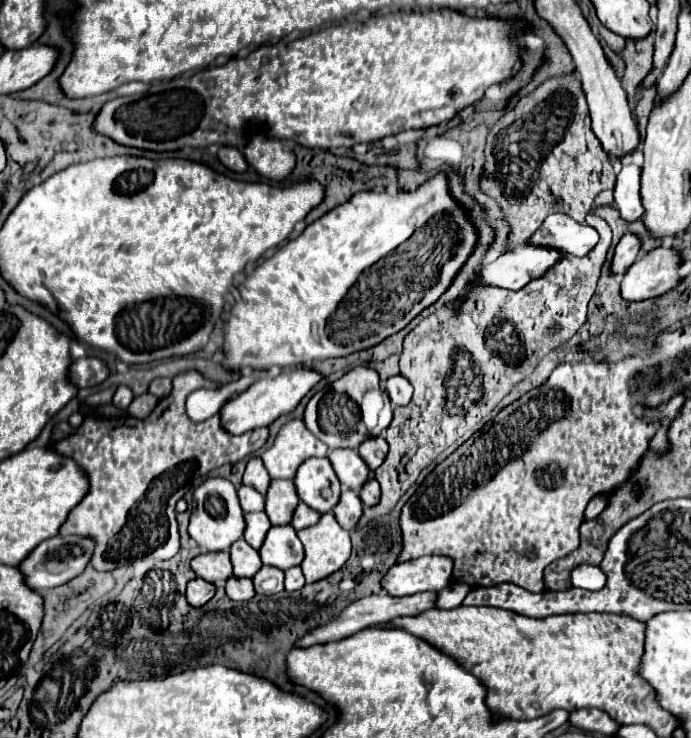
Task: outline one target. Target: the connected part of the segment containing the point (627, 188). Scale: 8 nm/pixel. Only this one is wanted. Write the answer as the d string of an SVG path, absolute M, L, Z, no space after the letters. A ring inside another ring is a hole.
M624 165L618 173L614 187L614 205L626 221L640 219L644 215L644 205L640 197L640 179L642 169L636 165Z

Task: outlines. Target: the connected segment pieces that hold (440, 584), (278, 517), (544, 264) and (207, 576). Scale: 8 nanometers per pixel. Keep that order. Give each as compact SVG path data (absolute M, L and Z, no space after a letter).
M444 555L418 557L396 563L382 581L386 593L394 597L414 595L422 591L442 591L452 581L452 559Z
M272 481L266 495L266 515L272 525L290 525L298 501L292 481Z
M516 245L502 253L498 259L482 265L476 277L478 287L490 285L508 291L520 291L530 279L540 277L548 267L552 267L562 253L554 249L536 249L532 245Z
M218 551L218 553L204 553L192 559L192 569L198 577L202 577L208 583L216 581L226 581L232 575L232 563L230 563L230 553L228 551Z

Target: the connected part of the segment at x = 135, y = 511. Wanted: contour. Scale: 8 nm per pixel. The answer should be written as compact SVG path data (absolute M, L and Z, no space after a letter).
M184 371L178 373L172 379L172 391L168 397L158 401L154 411L144 419L134 419L130 415L114 417L114 419L86 419L78 429L74 429L70 423L60 423L54 427L52 433L52 447L58 453L64 453L72 457L74 461L80 461L82 469L88 469L88 475L92 479L92 491L76 509L72 509L72 515L68 515L68 521L64 527L60 527L60 535L90 535L96 539L98 547L90 561L100 571L114 571L120 565L138 559L138 557L158 557L158 559L170 559L180 549L180 535L178 535L178 523L174 515L174 507L178 499L182 499L196 481L202 481L208 471L222 467L224 463L236 463L244 459L246 455L252 455L268 441L268 429L258 429L260 439L252 439L252 431L244 435L232 435L222 427L220 413L214 417L194 423L188 421L184 403L186 397L196 389L220 389L222 383L206 379L200 371Z

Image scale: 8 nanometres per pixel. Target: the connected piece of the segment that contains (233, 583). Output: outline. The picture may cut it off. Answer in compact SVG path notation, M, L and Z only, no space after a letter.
M230 577L226 581L226 593L232 601L248 601L254 597L254 583L252 579L238 579L238 577Z

